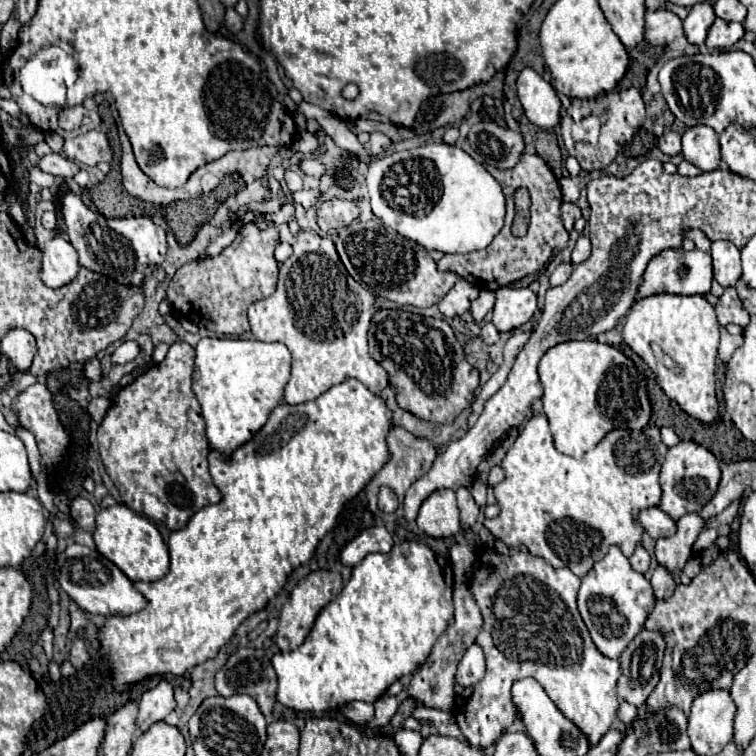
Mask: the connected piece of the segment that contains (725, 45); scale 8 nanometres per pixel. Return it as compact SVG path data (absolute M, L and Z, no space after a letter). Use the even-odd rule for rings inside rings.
M716 19L714 25L708 29L706 47L708 49L730 49L742 37L744 37L742 23L730 23L724 19Z

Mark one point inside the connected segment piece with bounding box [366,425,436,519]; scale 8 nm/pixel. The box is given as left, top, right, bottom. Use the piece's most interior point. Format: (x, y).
(410, 457)

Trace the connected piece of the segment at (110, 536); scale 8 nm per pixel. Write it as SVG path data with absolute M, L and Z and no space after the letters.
M114 505L100 509L96 515L94 541L98 551L110 559L130 581L156 581L168 573L168 547L156 529L156 525L142 515L134 513L126 505Z

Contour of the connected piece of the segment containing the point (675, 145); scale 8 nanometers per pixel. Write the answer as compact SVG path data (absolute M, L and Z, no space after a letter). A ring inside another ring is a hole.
M666 131L660 141L658 141L658 147L662 149L662 153L666 155L678 155L680 153L680 135L676 131Z

